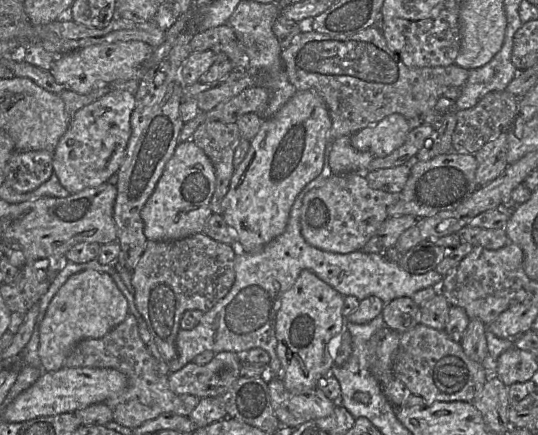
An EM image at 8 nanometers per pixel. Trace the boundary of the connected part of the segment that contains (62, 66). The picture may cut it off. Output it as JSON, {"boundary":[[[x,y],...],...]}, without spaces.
{"boundary":[[[126,41],[90,45],[58,55],[50,70],[55,81],[65,89],[86,95],[101,85],[116,80],[140,80],[142,66],[151,57],[154,48],[142,41]]]}

